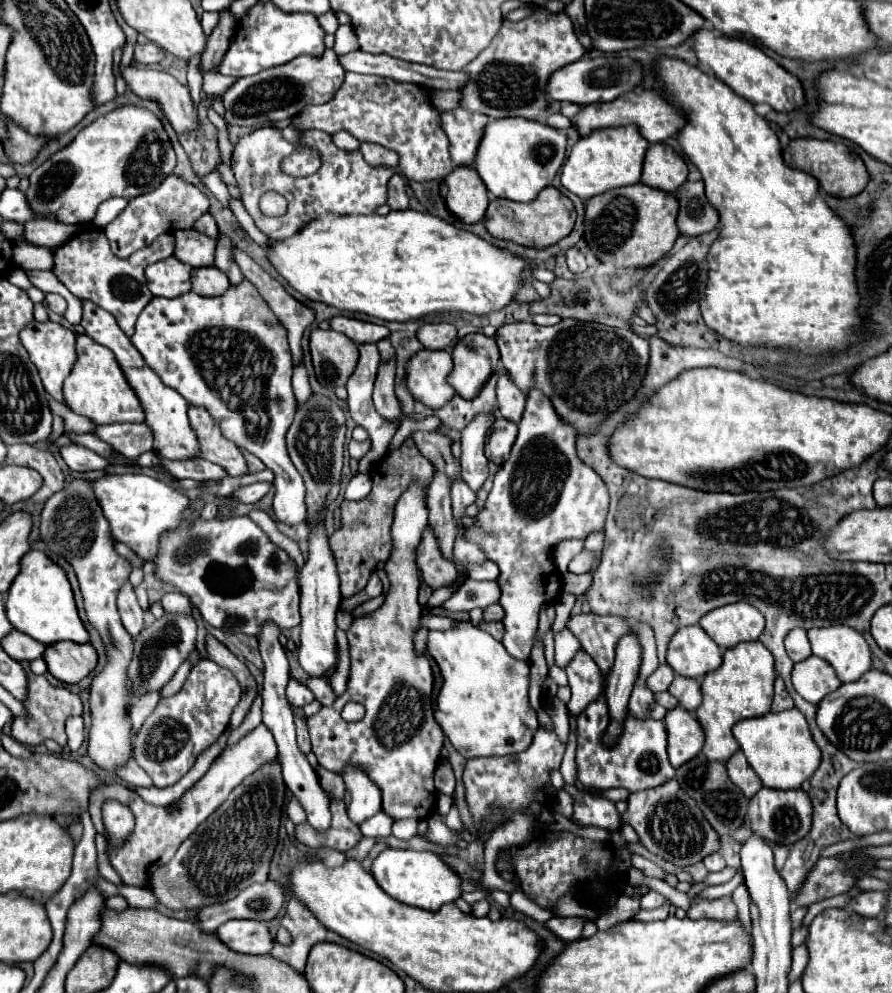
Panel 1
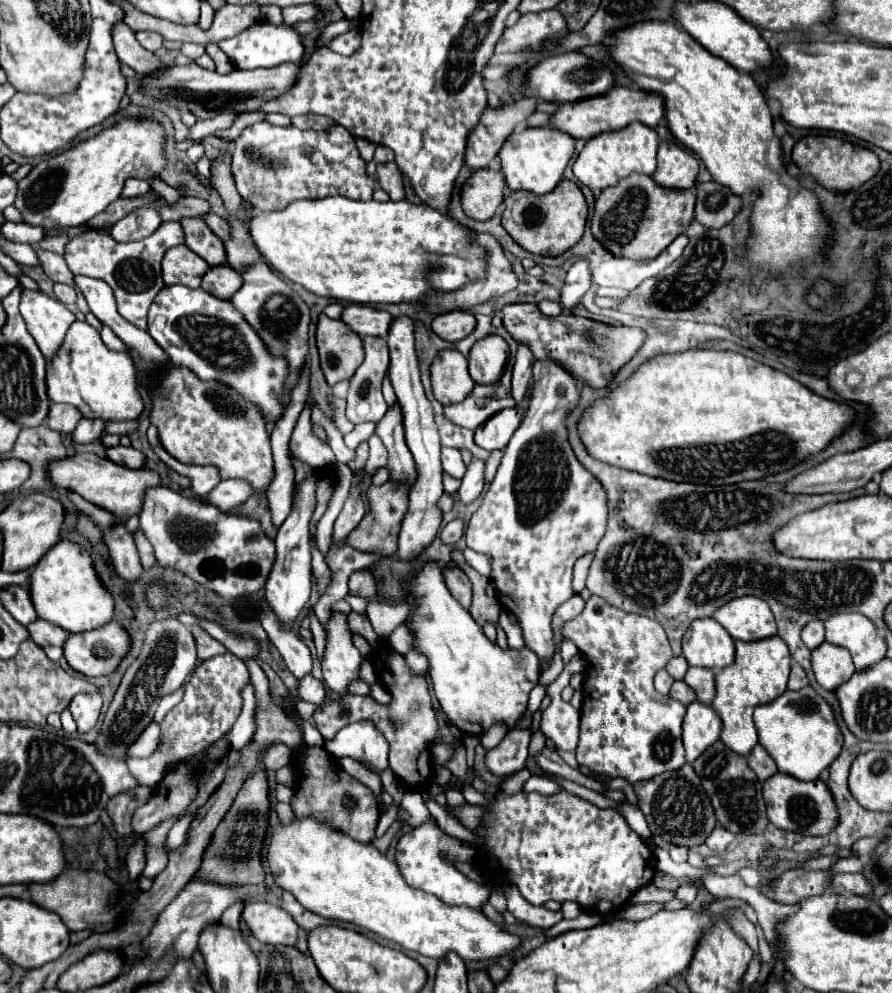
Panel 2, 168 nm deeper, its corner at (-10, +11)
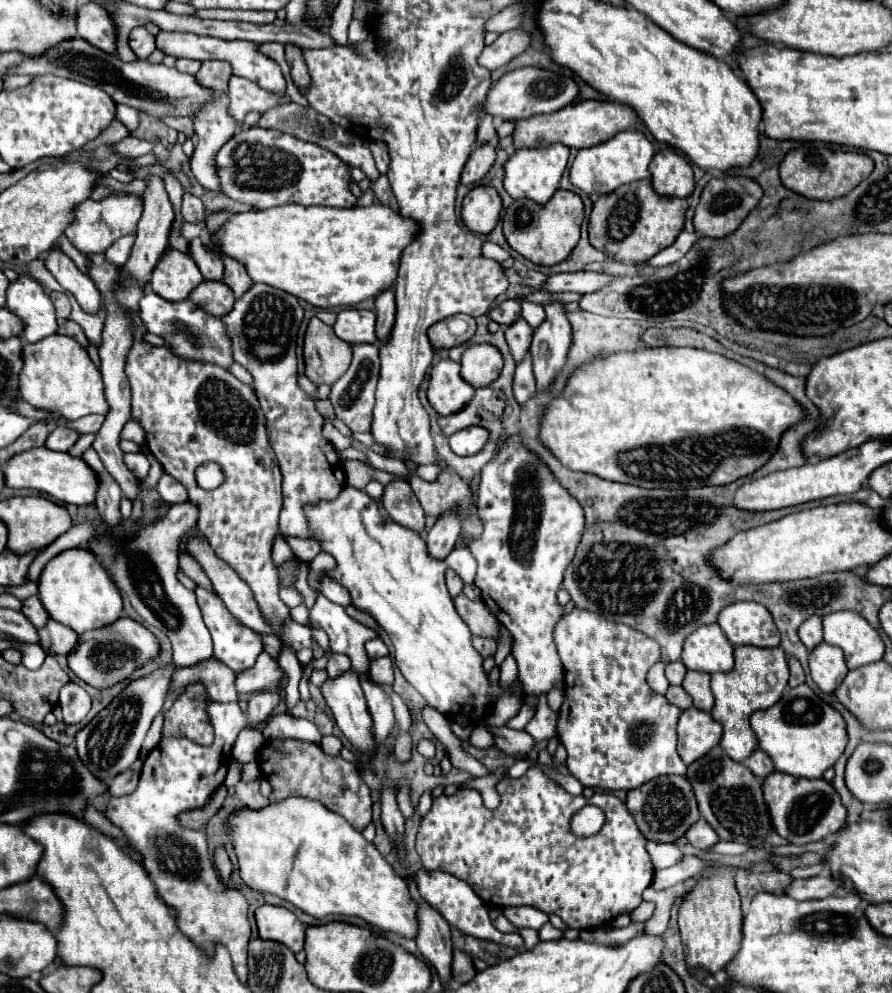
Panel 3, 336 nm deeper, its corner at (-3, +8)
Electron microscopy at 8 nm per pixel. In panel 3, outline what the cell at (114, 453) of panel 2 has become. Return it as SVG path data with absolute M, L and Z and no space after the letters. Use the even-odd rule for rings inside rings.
M125 453L125 465L135 473L135 477L145 479L149 473L149 461L143 453Z

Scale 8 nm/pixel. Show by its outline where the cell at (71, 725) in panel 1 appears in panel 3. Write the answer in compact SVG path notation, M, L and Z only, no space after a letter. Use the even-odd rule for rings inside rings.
M69 683L61 689L61 697L59 697L61 709L63 709L63 719L67 725L73 723L81 723L85 719L85 715L91 709L91 697L89 693L79 687L77 683Z

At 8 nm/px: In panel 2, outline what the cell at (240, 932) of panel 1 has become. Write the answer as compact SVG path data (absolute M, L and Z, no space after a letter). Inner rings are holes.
M250 902L244 906L242 918L260 942L296 946L300 926L280 906L268 902Z

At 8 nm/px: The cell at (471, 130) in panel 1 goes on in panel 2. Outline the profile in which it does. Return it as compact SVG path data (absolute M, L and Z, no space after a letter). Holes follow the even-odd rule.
M520 98L516 104L500 106L498 110L488 108L482 114L476 130L472 130L468 136L466 166L472 170L488 168L488 164L498 156L504 140L534 112L536 102L536 98Z

